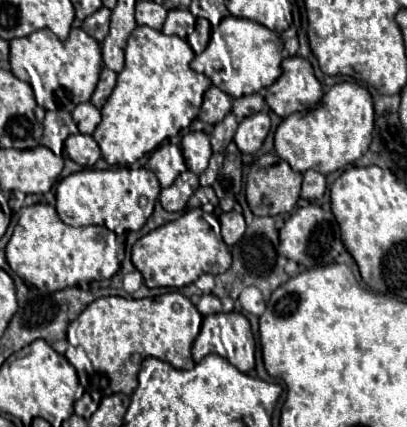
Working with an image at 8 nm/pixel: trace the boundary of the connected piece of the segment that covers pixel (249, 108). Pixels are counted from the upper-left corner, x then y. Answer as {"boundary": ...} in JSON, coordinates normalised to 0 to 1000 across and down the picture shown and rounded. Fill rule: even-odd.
{"boundary":[[[622,218],[622,222],[602,222],[572,237],[572,265],[577,274],[592,283],[607,269],[622,269],[631,260],[641,260],[651,251],[651,232],[641,218]]]}

